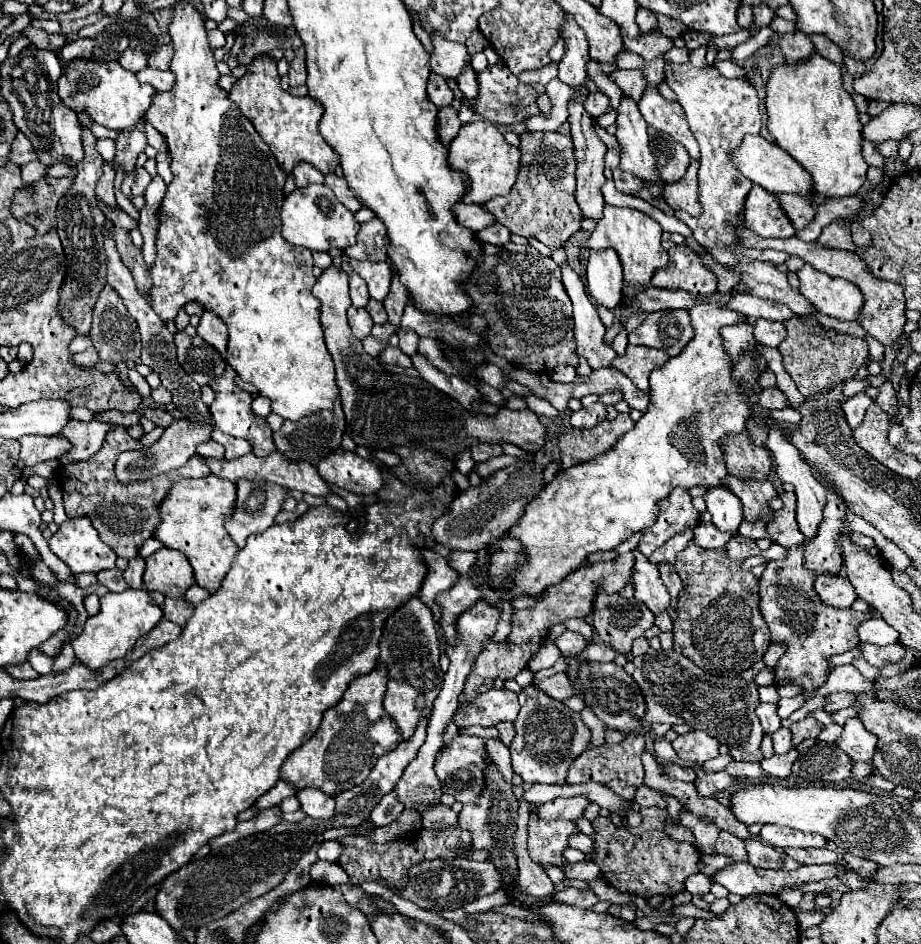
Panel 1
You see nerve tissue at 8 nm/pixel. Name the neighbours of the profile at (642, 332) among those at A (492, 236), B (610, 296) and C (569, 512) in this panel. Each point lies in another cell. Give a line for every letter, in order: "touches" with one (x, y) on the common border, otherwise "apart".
A: apart
B: apart
C: touches (689, 339)

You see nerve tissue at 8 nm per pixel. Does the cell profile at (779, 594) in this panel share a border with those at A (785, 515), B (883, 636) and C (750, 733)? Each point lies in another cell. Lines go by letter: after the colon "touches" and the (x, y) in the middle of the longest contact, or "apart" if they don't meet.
A: touches (795, 546)
B: touches (858, 626)
C: touches (773, 677)

